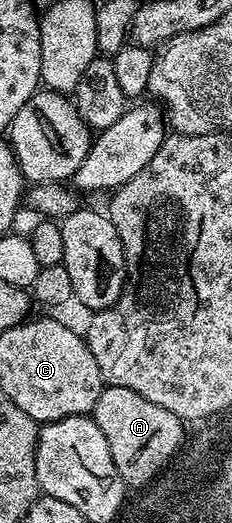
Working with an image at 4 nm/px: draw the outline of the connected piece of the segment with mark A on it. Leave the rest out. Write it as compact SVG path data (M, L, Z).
M114 384L102 387L91 418L103 430L103 438L111 446L115 470L119 470L130 489L144 490L156 481L170 467L178 454L177 445L187 436L184 423L171 410L163 410L163 406L155 406L155 402L143 398L143 394Z

